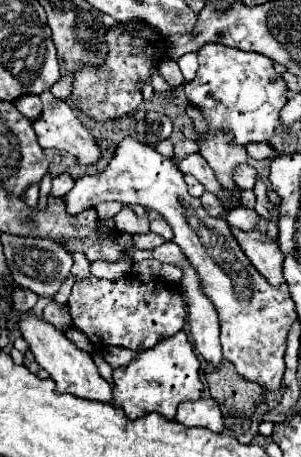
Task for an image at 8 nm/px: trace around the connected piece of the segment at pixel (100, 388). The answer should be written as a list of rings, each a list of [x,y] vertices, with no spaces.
[[[20,316],[20,332],[30,344],[30,352],[34,354],[36,362],[40,364],[42,370],[50,374],[50,378],[56,382],[54,392],[58,394],[72,394],[84,400],[96,400],[96,402],[112,402],[112,386],[98,374],[90,354],[78,350],[62,332],[58,332],[52,324],[44,322],[40,316]]]

